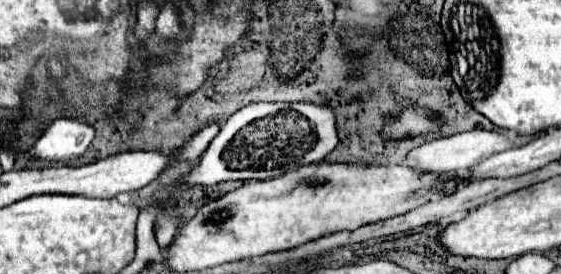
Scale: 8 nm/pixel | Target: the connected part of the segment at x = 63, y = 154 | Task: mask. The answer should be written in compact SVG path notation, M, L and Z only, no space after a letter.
M58 118L30 150L16 156L16 164L20 168L30 168L40 160L64 162L70 158L80 158L92 138L94 128L90 124L72 118Z

